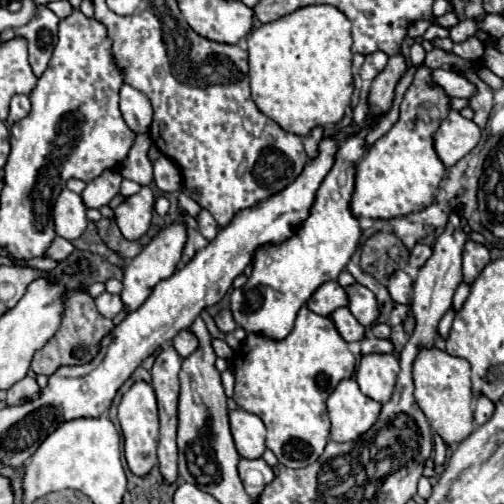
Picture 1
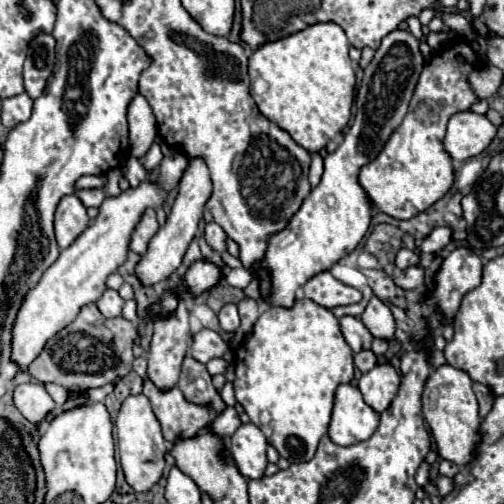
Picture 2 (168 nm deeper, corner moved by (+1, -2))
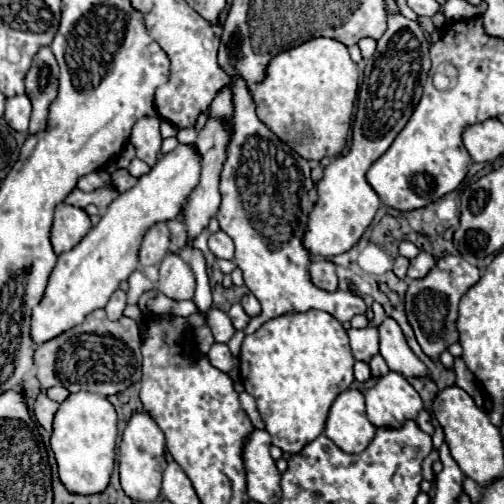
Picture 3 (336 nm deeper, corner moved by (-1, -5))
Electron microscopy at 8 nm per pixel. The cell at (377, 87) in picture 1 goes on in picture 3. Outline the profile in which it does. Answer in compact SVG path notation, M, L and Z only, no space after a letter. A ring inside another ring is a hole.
M390 13L388 29L378 41L374 61L366 61L364 81L358 91L358 111L354 117L350 151L348 155L338 155L330 165L326 165L322 179L316 183L318 201L308 215L306 231L302 237L304 249L310 255L332 257L346 253L370 227L380 207L380 197L368 185L366 171L378 157L388 151L396 135L408 123L422 97L422 85L426 83L428 69L428 41L422 27L400 13Z

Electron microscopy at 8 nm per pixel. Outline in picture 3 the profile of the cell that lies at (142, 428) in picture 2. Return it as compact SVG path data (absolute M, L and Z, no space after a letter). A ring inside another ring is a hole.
M136 411L122 433L120 443L120 485L136 501L154 501L160 495L162 473L166 467L164 433L148 411Z

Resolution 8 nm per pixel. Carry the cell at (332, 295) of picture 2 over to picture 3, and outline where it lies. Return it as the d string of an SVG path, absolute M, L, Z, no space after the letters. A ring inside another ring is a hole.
M322 259L322 261L314 261L310 263L308 267L308 273L310 273L310 279L316 287L332 293L332 291L338 291L338 279L336 279L336 265L328 259Z

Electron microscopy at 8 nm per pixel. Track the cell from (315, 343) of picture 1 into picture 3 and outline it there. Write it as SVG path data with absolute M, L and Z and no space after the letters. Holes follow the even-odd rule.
M326 311L288 313L246 335L240 349L240 377L256 399L258 413L272 435L272 445L298 455L324 427L334 399L354 381L354 357L346 329Z

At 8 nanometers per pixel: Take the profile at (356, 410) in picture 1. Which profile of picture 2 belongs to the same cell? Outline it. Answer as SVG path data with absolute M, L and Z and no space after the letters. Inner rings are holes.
M340 384L334 398L328 436L338 446L352 446L368 440L378 428L378 414L362 400L352 384Z

